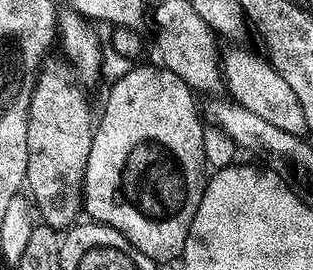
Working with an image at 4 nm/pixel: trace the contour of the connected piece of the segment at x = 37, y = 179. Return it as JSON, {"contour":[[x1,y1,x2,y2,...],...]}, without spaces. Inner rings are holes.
{"contour":[[53,56,47,57,45,61,41,63,40,69,37,71,39,74,38,79,34,82,34,91,28,95,30,115,28,116,28,172,26,173,25,189,28,191,28,194,30,190,31,196,34,197,35,203,33,202,33,205,36,207,36,210,36,205,38,205,38,210,42,213,41,221,45,223,45,225,55,228,69,227,71,223,75,221,73,218,76,217,77,214,80,214,80,211,83,209,82,185,84,184,86,169,88,168,88,152,92,152,92,136,94,135,94,127,96,125,95,119,93,117,90,119,90,102,86,99,86,94,82,91,81,84,78,83,78,81,80,81,79,75,69,61,63,61,64,62,61,62,60,59,53,58]]}

